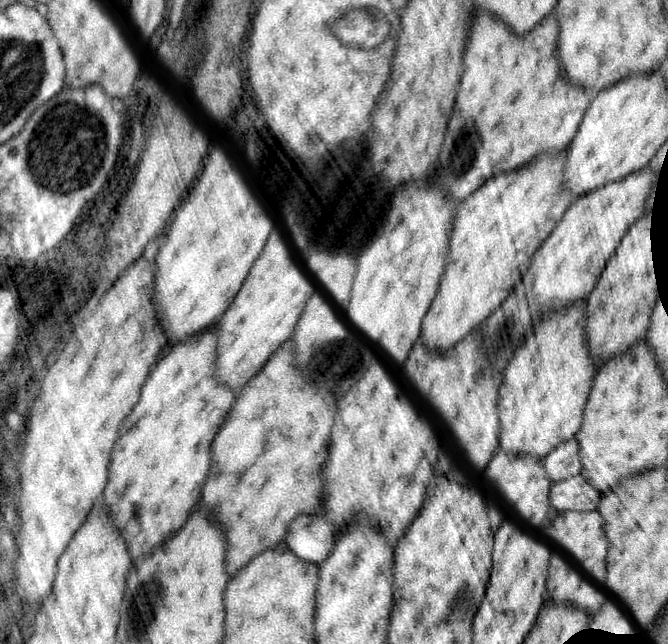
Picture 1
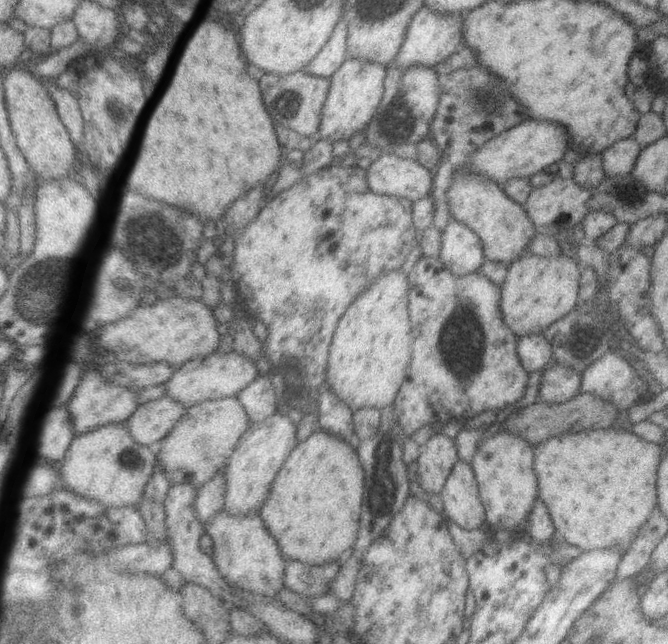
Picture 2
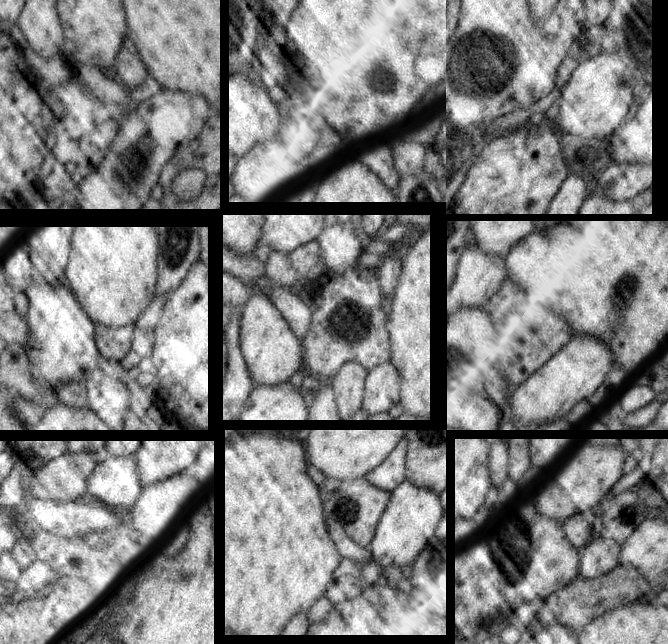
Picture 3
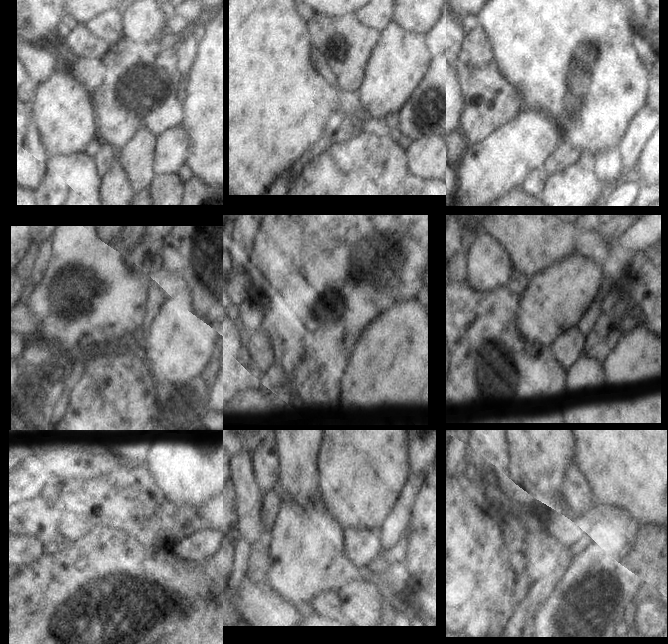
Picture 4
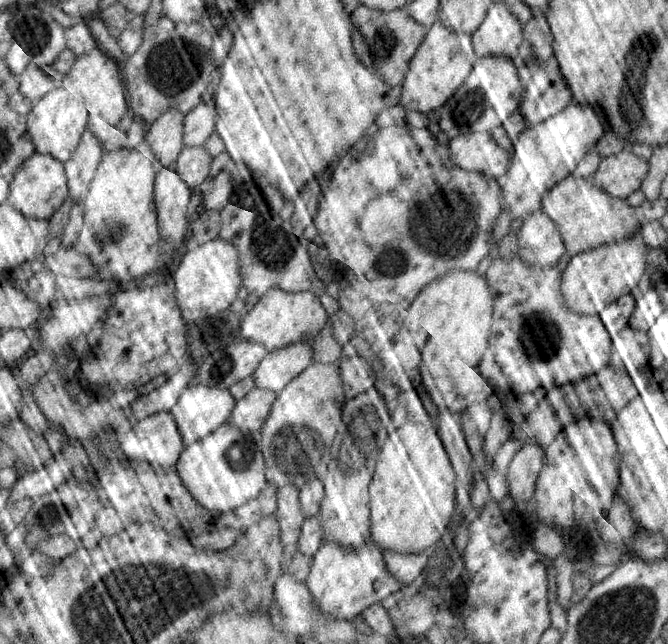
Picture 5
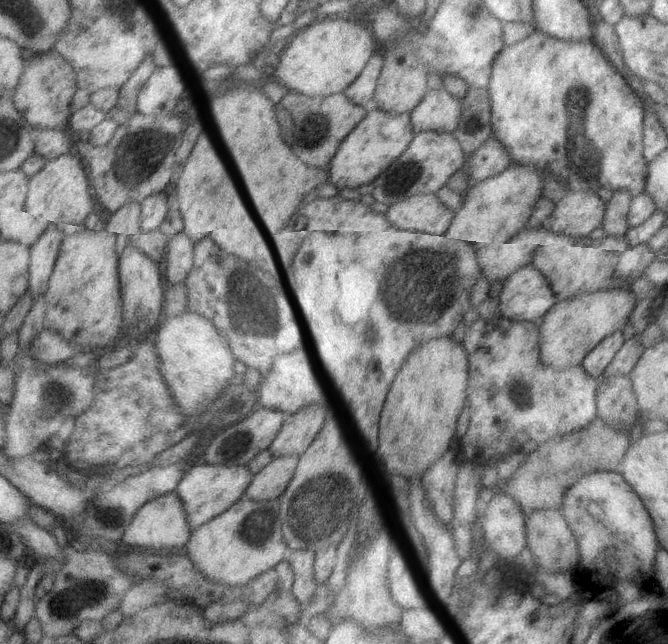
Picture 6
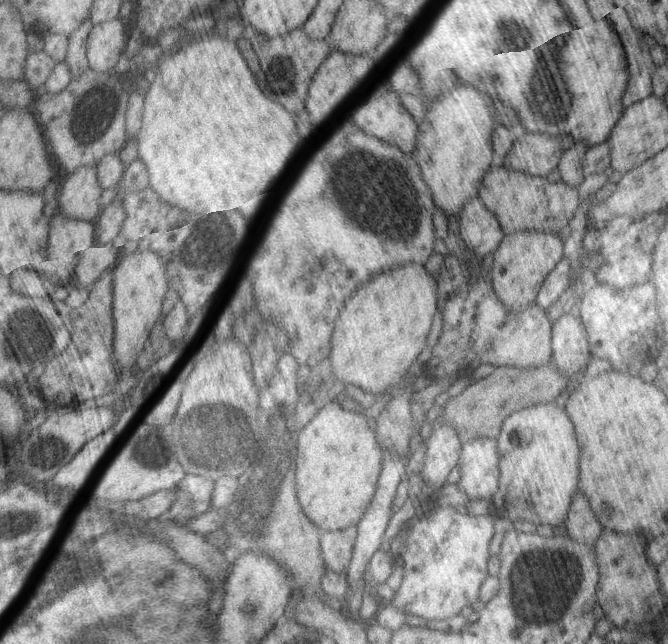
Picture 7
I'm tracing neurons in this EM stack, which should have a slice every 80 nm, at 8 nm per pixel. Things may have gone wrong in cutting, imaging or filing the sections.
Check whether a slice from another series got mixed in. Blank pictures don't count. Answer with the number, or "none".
1

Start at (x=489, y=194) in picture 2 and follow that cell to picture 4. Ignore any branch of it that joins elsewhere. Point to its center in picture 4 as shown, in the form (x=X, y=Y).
(x=533, y=235)

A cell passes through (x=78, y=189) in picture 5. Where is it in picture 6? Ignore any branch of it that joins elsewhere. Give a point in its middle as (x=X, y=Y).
(x=44, y=252)

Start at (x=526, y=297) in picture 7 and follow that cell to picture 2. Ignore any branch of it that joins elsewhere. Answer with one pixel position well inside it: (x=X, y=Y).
(x=534, y=290)

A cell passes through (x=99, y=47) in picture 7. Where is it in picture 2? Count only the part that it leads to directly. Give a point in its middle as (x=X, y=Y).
(x=96, y=26)

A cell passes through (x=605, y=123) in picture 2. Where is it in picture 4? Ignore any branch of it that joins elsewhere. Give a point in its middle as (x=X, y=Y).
(x=567, y=50)

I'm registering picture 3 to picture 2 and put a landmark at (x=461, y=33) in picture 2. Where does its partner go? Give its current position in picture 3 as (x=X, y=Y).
(x=510, y=259)

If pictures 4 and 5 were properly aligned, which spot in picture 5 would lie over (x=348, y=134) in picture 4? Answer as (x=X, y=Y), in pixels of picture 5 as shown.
(x=388, y=123)

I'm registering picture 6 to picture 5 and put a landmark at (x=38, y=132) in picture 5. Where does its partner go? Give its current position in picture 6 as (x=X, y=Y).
(x=2, y=218)

